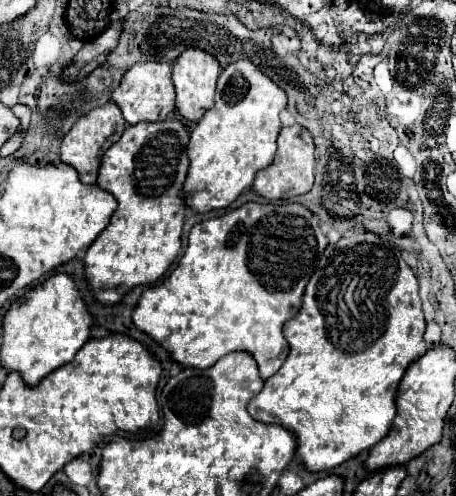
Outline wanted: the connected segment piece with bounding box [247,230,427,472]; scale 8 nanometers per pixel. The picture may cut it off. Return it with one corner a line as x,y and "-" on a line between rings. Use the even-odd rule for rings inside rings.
353,230
349,234
345,234
335,246
327,246
327,250
323,252
317,270
313,272
305,294
303,294
303,306
301,312
285,322
283,326
283,336
289,342
289,356
283,362
283,368
271,376
269,380
265,380
265,388
251,398
247,412
263,424
279,424
283,428
287,428
289,432
295,434
297,438
297,458
301,460
301,464
309,470
309,472
321,472
321,470
331,470
335,466
339,466
341,462
357,456
363,450
369,450
371,446
375,446
381,438
387,436
389,428
393,426
393,418
395,418
395,394
397,394
397,386
405,374
405,370
417,362
421,358
421,354
427,352
427,342
423,340
425,334
425,318
423,318
423,308
421,308
421,298
419,298
419,284
417,284
417,276
413,272
411,266
407,266
407,262
401,258
401,250
393,248
389,242
381,240
381,236
371,234
371,232
363,232
363,230

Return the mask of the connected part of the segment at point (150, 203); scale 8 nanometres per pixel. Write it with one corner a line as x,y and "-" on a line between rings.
169,118
161,124
127,126
123,136
103,154
97,186
115,196
117,210
109,226
83,256
83,274
99,304
119,304
131,288
159,280
177,258
187,210
181,200
181,188
189,168
187,144
187,128

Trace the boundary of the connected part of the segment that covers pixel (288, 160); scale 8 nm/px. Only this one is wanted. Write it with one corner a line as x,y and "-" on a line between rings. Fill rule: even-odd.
299,124
287,126
277,138
277,154
273,162
257,172
253,180
253,190
267,200
289,200
293,196
307,194
313,186
313,166
315,166
315,144
305,128

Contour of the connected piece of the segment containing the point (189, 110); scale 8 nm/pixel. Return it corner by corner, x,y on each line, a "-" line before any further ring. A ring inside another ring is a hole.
187,48
173,64
173,86
175,86
175,110
191,122
197,122
209,106
213,106
215,96
215,84
221,74
221,66
217,66
217,60
209,56
207,52
199,48

